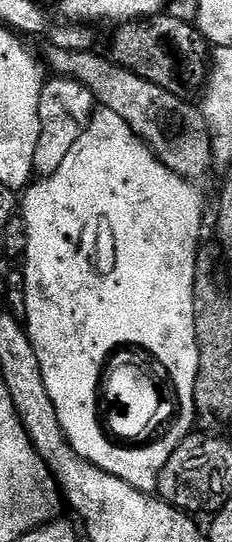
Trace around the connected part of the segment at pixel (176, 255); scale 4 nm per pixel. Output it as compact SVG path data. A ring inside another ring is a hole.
M99 107L95 111L94 117L90 119L90 125L82 131L76 146L72 146L64 162L60 162L60 170L37 182L31 183L25 189L26 197L23 200L21 197L20 200L20 217L27 228L27 250L24 255L24 263L26 262L24 323L26 333L29 334L32 342L32 350L36 350L36 358L40 358L40 370L44 376L44 386L48 388L48 398L52 398L52 406L56 408L66 441L76 450L76 454L80 454L100 470L120 478L128 486L141 492L153 493L158 486L160 470L164 470L168 458L172 458L172 454L181 446L183 440L191 435L193 428L190 427L195 427L196 424L194 387L200 366L200 350L196 342L194 277L198 275L200 251L198 243L202 240L202 211L206 208L206 200L202 197L197 183L182 179L167 170L154 157L153 150L131 130L128 122L124 122L120 114L112 114L112 110L104 107ZM162 412L170 416L170 420L164 421L163 424ZM130 428L158 428L158 433L148 437L143 444L137 444L136 441L129 440Z

